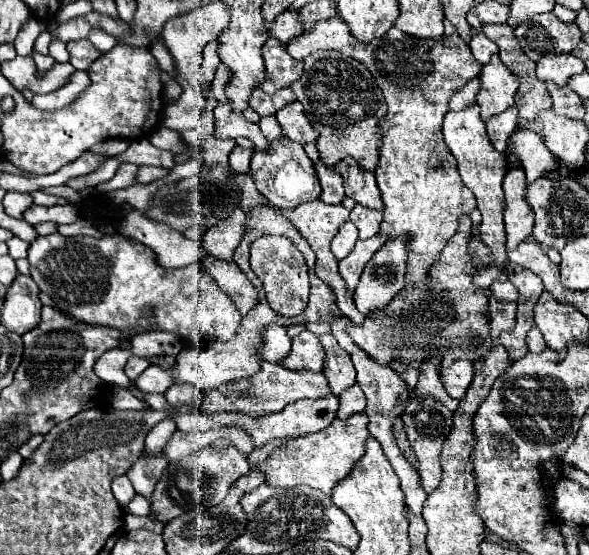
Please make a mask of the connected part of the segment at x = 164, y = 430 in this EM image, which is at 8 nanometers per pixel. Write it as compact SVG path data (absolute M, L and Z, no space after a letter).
M167 419L167 421L157 423L149 431L149 435L145 439L145 451L159 451L159 447L165 447L165 443L173 437L175 431L177 431L177 427L175 427L175 421L173 419Z

